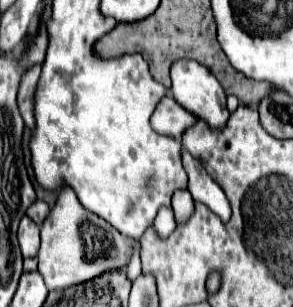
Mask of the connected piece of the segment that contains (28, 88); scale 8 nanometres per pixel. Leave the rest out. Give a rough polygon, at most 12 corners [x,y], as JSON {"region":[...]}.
{"region":[[32,64],[18,88],[18,108],[24,124],[34,128],[32,98],[40,64]]}

